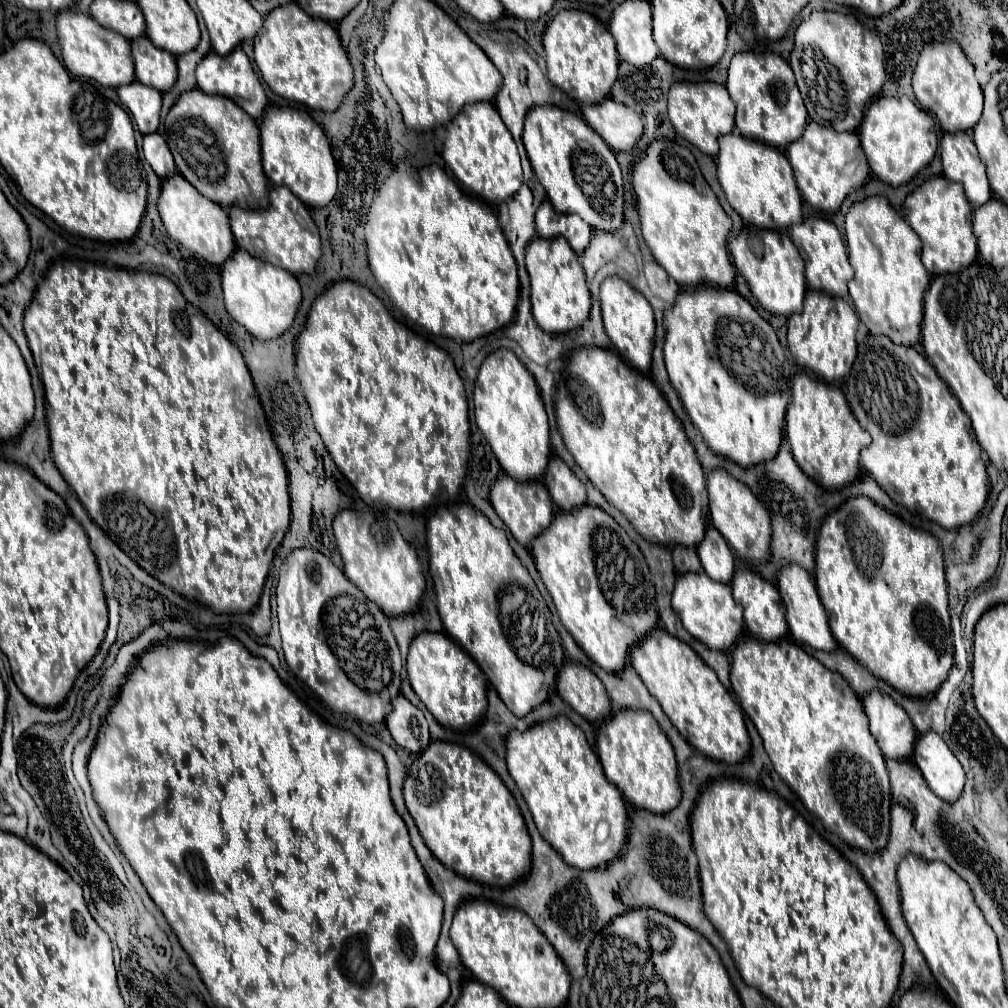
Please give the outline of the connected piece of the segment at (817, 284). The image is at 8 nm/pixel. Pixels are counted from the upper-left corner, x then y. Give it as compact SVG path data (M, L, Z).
M810 216L792 226L792 240L804 260L808 288L820 290L820 292L826 292L832 296L848 298L846 282L852 278L852 266L848 262L846 246L844 246L844 240L842 240L842 234L838 232L838 228L826 218Z

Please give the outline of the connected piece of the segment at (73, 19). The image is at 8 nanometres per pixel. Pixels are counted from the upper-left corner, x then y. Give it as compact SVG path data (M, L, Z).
M68 8L68 10L62 10L56 14L56 32L58 32L64 64L72 76L94 80L94 82L98 82L102 86L110 86L110 88L118 88L118 86L130 84L130 80L134 80L130 44L122 34L102 28L96 20L92 20L92 16L82 14L74 8Z

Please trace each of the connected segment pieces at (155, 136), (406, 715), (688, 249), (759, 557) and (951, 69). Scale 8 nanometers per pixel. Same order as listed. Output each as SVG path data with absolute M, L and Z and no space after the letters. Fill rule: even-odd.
M158 132L146 134L144 136L144 156L148 160L148 164L152 166L152 170L160 176L160 178L168 178L172 174L176 174L176 164L174 158L164 142L164 138Z
M402 694L392 700L392 712L386 716L386 726L388 726L392 738L396 740L398 746L402 746L402 748L406 748L408 752L414 752L414 754L424 750L424 744L428 742L428 732L426 732L428 730L428 724L426 724L426 718ZM412 718L416 718L418 720L418 726L422 728L420 738L416 738L412 734Z
M654 140L630 166L630 174L642 236L668 276L682 288L694 288L698 282L728 288L734 282L734 266L728 254L732 222L704 180L692 152L672 140Z
M712 470L706 476L706 490L708 490L708 506L710 506L710 518L714 528L726 536L726 542L730 548L738 552L742 558L750 558L752 562L766 562L768 548L770 548L770 518L766 516L762 504L756 500L756 496L746 488L746 484L732 478L726 470Z
M942 40L928 44L920 50L918 62L912 74L912 88L914 96L924 110L936 114L940 126L946 132L958 132L972 128L982 114L982 90L974 76L974 66L962 52L956 40Z

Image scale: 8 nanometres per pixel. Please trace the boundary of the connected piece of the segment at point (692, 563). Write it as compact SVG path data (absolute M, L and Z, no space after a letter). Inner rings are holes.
M674 546L674 566L680 574L684 572L698 572L700 570L700 560L694 548L684 548L684 546Z

